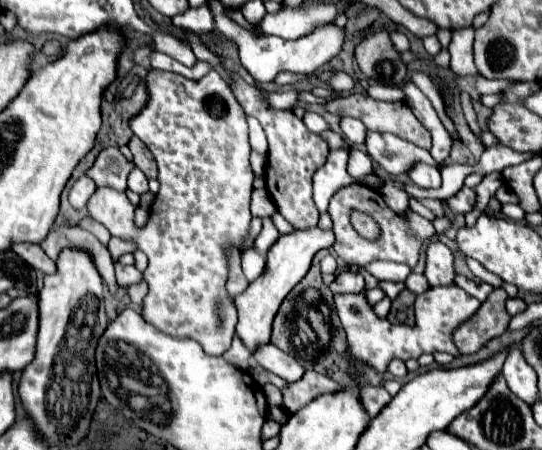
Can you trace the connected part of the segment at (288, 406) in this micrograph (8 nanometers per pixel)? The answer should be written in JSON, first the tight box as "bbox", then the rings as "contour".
{"bbox":[282,371,340,415],"contour":[[[306,371],[302,375],[302,379],[288,383],[282,389],[282,409],[288,415],[294,415],[298,409],[308,405],[312,399],[320,397],[322,393],[334,393],[338,389],[340,389],[340,385],[336,381],[332,381],[330,377],[320,375],[316,371]]]}

